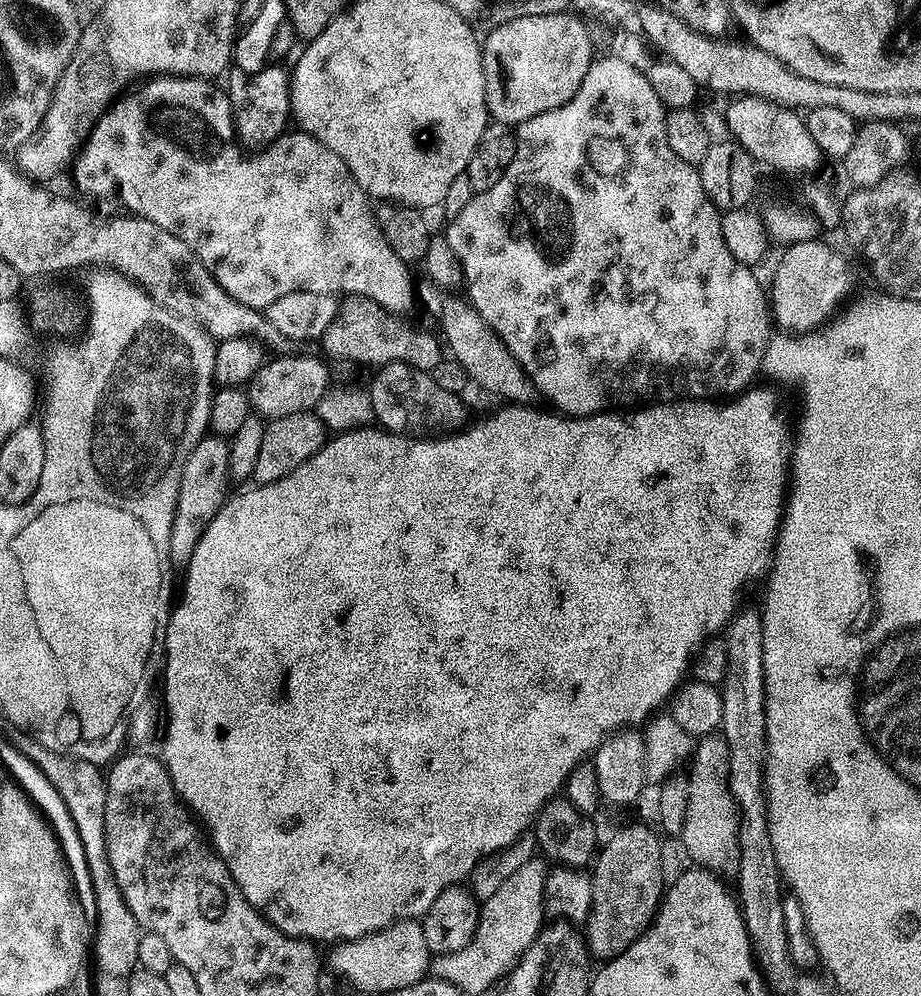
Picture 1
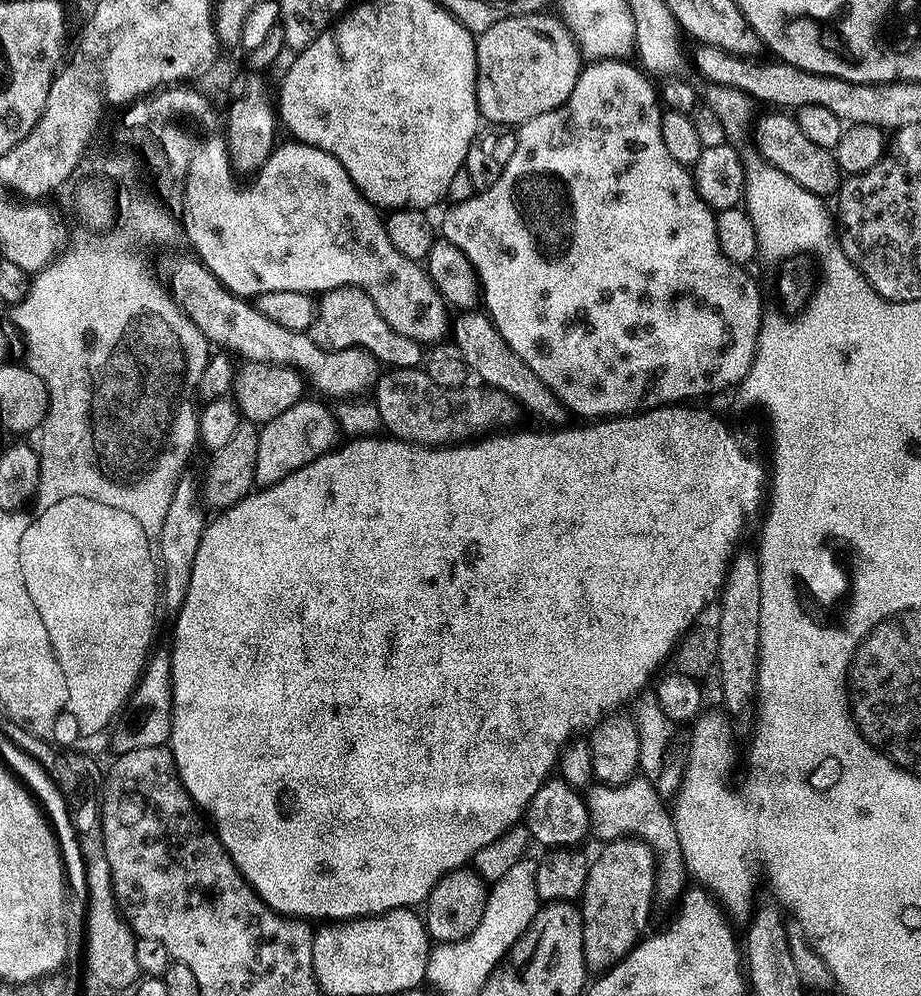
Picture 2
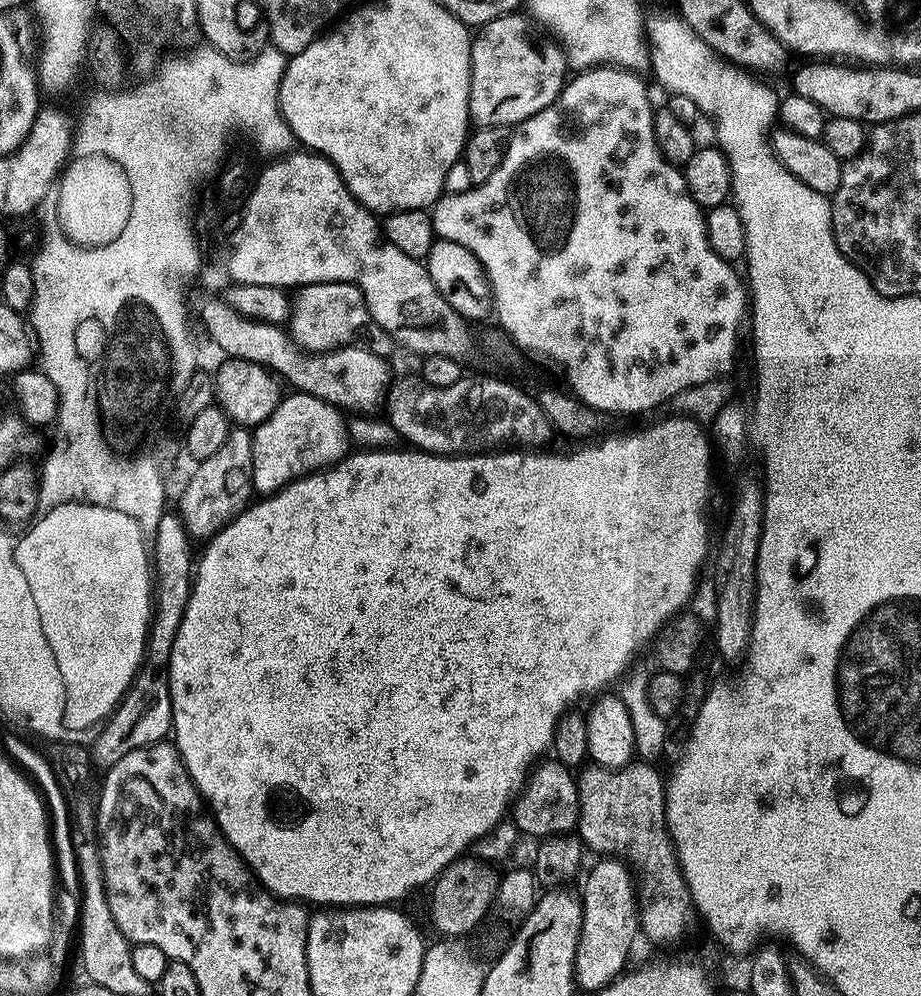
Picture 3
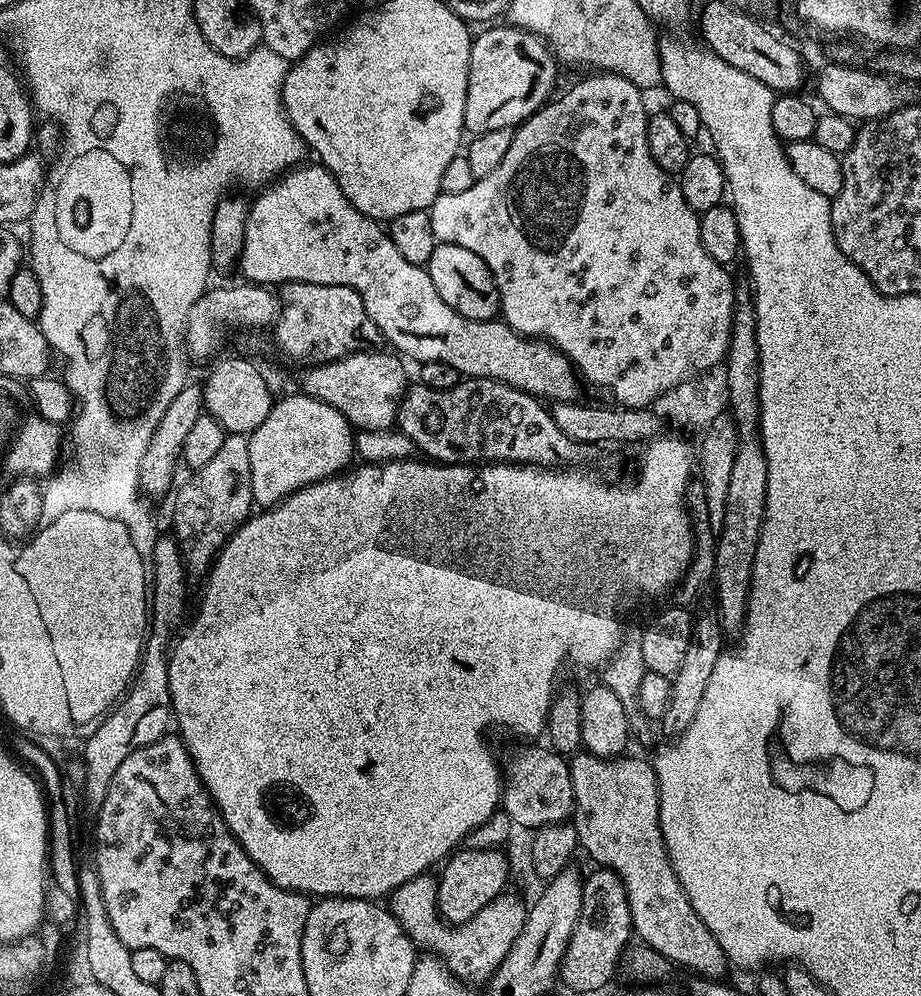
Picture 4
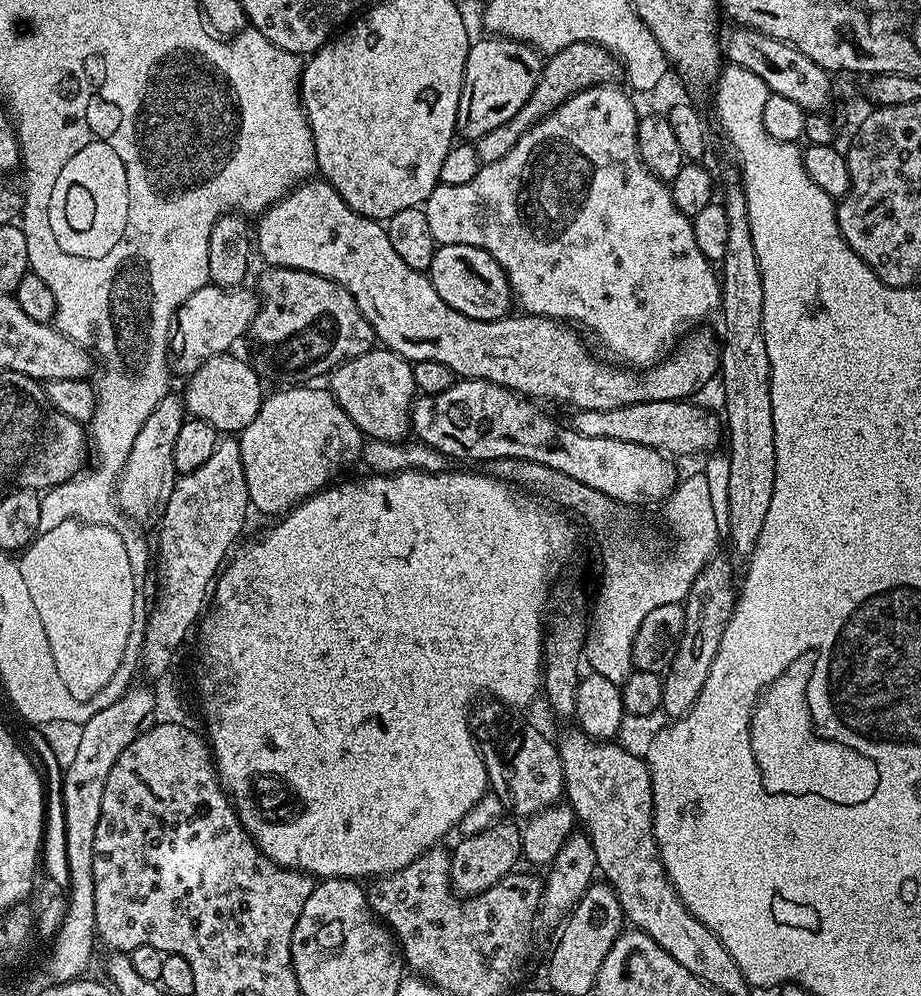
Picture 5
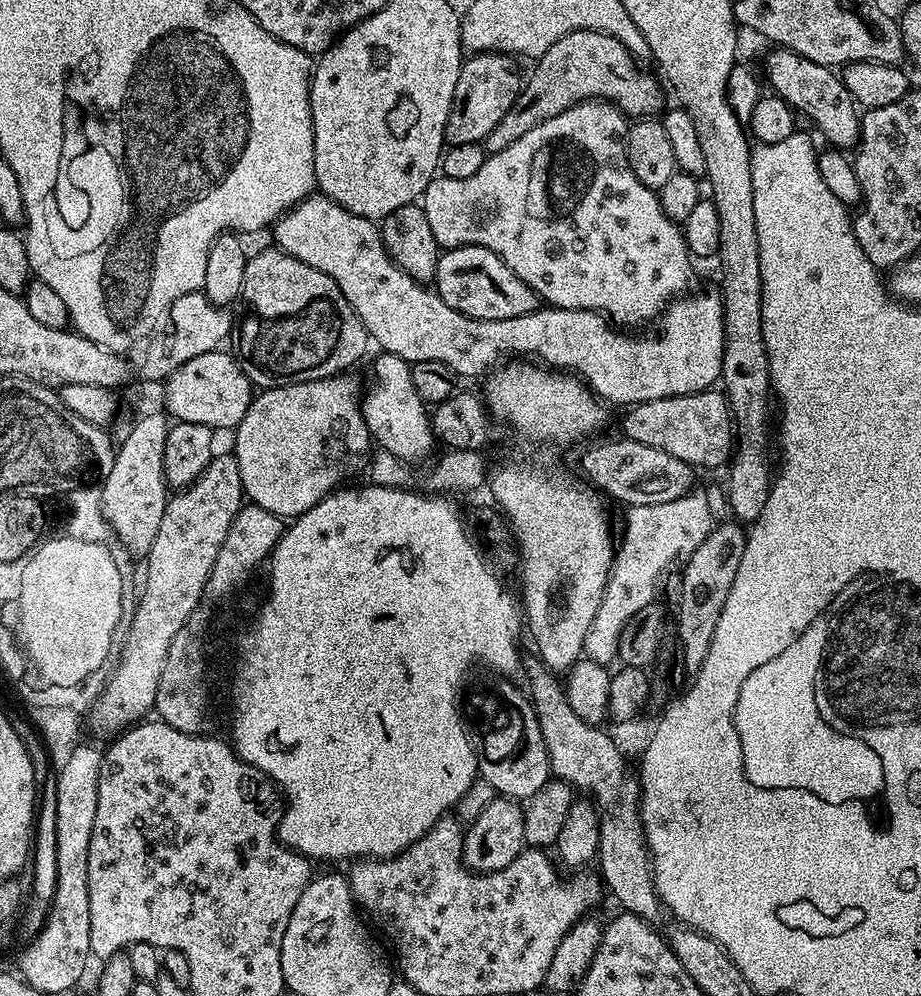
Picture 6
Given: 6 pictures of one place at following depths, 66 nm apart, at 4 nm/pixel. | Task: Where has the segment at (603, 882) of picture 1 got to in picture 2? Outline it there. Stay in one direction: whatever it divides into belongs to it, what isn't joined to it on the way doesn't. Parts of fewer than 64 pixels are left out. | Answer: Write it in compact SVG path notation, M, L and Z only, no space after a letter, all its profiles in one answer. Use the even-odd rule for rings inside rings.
M615 837L589 863L586 886L580 899L583 926L583 954L589 971L603 973L635 947L644 929L652 900L656 898L656 858L652 847L640 837Z

